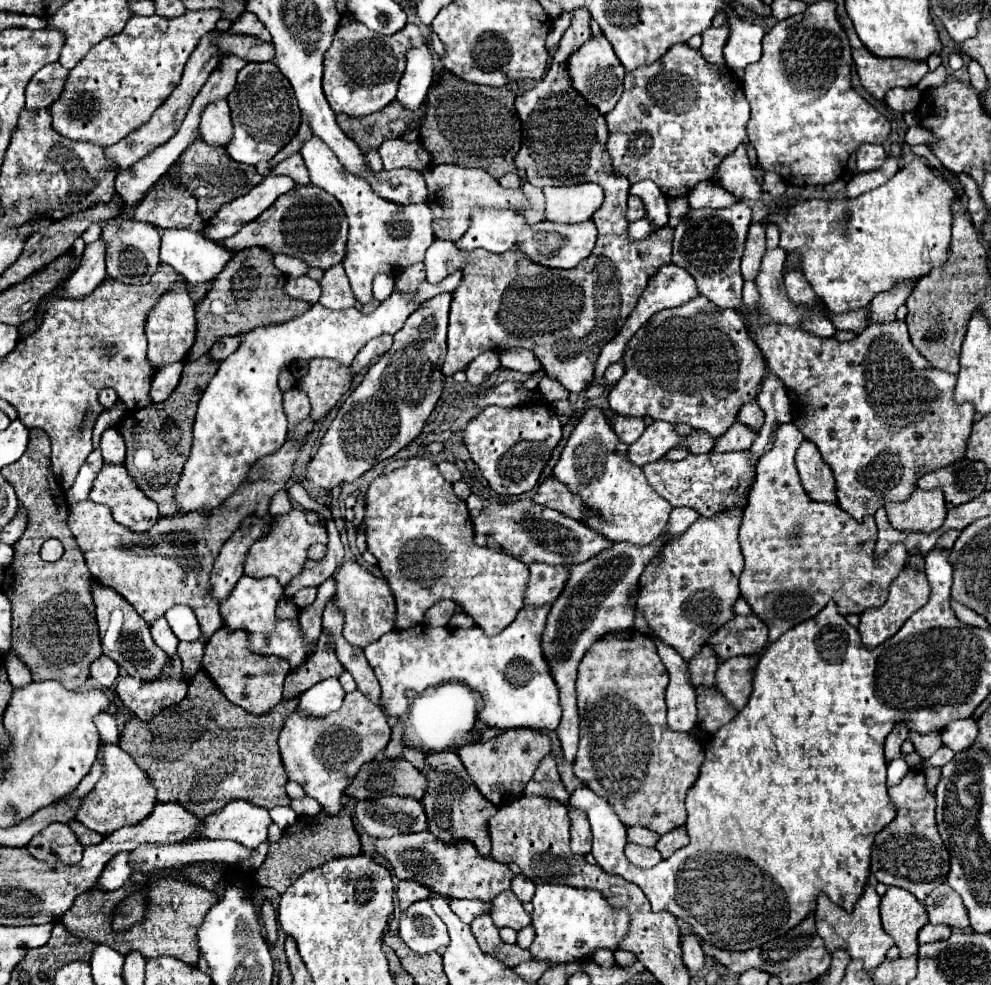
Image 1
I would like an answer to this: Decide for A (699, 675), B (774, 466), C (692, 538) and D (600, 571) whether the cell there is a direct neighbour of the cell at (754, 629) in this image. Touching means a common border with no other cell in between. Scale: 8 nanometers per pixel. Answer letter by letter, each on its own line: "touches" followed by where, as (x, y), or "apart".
A: touches (714, 652)
B: touches (764, 624)
C: touches (719, 628)
D: apart

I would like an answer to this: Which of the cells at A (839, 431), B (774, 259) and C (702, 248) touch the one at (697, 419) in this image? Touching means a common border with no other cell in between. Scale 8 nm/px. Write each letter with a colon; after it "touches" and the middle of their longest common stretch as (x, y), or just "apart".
A: touches (760, 350)
B: touches (744, 321)
C: touches (716, 305)

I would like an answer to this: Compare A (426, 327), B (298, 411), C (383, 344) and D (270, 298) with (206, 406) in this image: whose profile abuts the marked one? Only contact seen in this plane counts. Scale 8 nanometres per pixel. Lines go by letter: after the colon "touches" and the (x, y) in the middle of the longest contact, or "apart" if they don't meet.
A: touches (415, 310)
B: touches (285, 413)
C: touches (369, 341)
D: touches (278, 323)

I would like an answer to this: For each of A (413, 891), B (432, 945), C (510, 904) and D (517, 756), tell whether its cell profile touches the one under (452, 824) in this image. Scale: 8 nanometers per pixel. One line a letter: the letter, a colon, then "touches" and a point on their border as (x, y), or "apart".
A: apart
B: apart
C: apart
D: touches (473, 782)

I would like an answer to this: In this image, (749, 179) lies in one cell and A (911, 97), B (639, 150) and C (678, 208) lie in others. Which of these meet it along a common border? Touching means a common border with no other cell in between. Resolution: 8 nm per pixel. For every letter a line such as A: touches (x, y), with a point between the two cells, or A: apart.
A: apart
B: touches (723, 160)
C: apart

